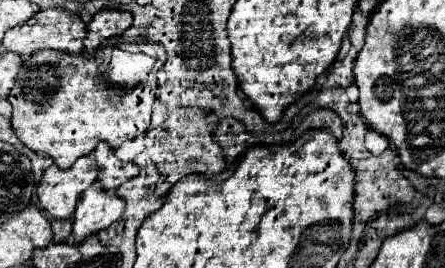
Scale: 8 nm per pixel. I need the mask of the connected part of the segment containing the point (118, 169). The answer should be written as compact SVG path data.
M101 142L95 148L95 160L97 160L97 170L99 170L99 184L101 188L105 188L107 192L115 192L123 182L135 178L139 174L139 166L131 164L131 162L121 162L115 158L113 150L109 148L109 144Z

